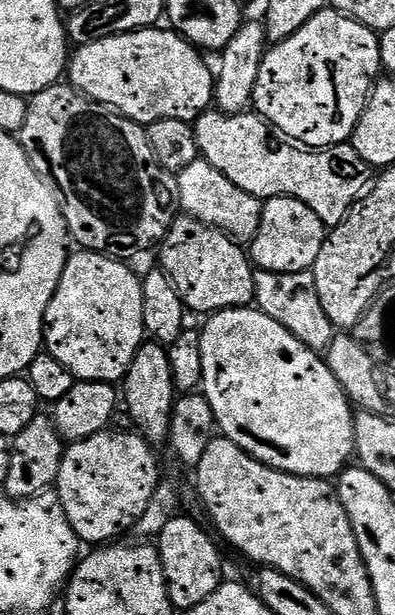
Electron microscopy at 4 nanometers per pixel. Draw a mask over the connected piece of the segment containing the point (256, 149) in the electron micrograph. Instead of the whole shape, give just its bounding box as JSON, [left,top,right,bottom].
[193,108,371,228]

